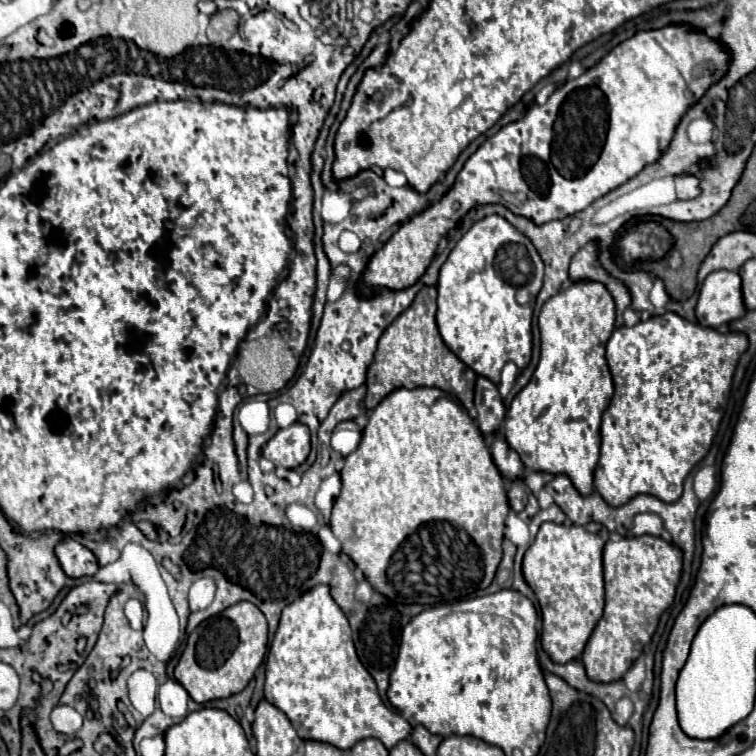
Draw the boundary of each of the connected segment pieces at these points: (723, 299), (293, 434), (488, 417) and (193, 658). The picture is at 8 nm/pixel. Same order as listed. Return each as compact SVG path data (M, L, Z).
M731 270L711 272L699 292L697 320L705 328L719 328L731 320L745 316L747 308L741 296L741 278Z
M301 422L291 424L289 428L281 428L265 446L263 456L271 460L275 466L297 468L309 456L309 428Z
M479 376L475 386L475 408L477 408L477 426L485 438L491 438L501 430L501 422L505 418L505 406L499 396L497 386Z
M251 602L229 606L221 614L201 622L187 638L187 646L175 668L175 680L195 702L229 698L241 692L268 651L268 623L263 612Z

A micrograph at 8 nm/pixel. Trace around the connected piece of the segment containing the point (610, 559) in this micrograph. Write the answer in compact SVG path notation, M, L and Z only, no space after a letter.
M643 534L631 538L609 540L603 550L603 571L605 586L605 606L603 618L597 622L585 650L583 650L583 666L589 680L595 682L615 682L625 676L625 672L633 666L633 662L641 656L643 646L651 640L661 614L671 606L675 598L675 588L681 576L681 550L675 544L665 542L663 538Z

